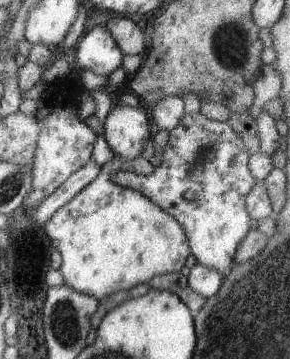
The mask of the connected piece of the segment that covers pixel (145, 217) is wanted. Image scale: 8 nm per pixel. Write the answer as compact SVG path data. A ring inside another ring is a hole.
M113 156L110 161L103 163L103 166L98 168L98 171L94 175L95 179L89 181L89 183L69 199L65 205L59 207L59 209L42 225L47 237L51 239L53 249L60 253L61 265L58 270L62 275L63 285L65 285L65 287L69 287L69 289L73 291L79 291L79 293L85 293L85 295L91 295L91 297L99 300L105 297L105 295L109 295L109 293L115 293L115 291L120 290L123 291L123 289L127 291L139 283L147 283L147 281L155 277L155 275L179 272L181 267L183 267L185 259L190 254L190 249L181 226L168 213L165 213L160 207L157 207L152 201L149 201L144 195L141 195L141 192L128 187L122 187L110 180L110 175L117 171L129 171L145 176L151 175L151 173L153 173L153 168L149 161L142 157L131 159L131 161L125 161L125 159Z

